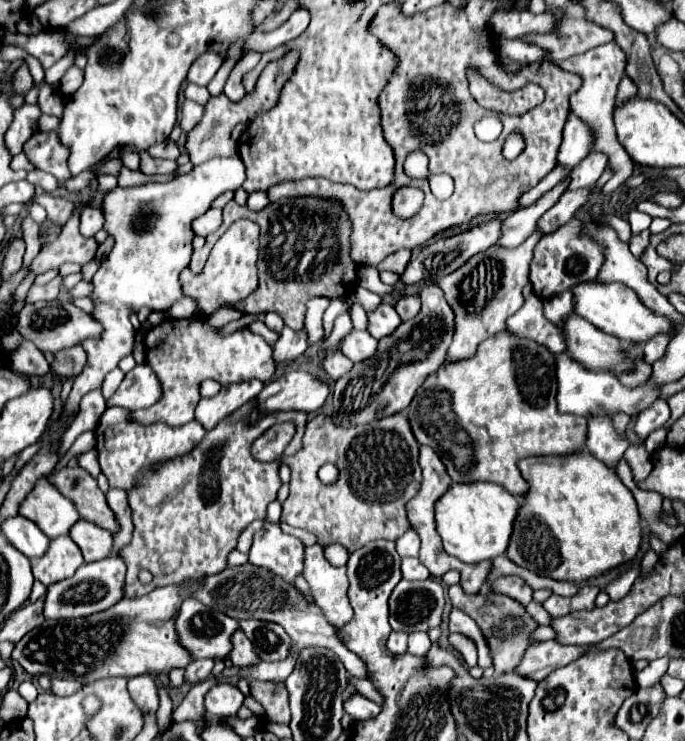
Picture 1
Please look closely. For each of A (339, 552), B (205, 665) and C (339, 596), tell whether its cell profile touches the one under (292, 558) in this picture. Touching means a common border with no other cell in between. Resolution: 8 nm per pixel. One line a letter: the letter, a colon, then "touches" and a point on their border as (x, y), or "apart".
A: apart
B: apart
C: touches (303, 559)

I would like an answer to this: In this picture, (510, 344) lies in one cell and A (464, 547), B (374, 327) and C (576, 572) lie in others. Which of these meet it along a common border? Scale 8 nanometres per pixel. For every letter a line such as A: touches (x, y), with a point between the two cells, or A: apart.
A: touches (489, 482)
B: apart
C: touches (540, 455)

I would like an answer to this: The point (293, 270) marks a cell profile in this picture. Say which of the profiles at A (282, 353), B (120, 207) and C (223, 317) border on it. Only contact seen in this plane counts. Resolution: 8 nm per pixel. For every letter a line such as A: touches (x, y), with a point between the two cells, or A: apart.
A: touches (294, 329)
B: touches (190, 258)
C: touches (238, 310)

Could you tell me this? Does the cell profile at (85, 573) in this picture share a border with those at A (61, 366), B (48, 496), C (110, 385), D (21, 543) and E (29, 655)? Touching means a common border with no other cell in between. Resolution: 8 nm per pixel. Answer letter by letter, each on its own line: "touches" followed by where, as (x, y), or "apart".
A: apart
B: apart
C: apart
D: apart
E: touches (85, 616)

